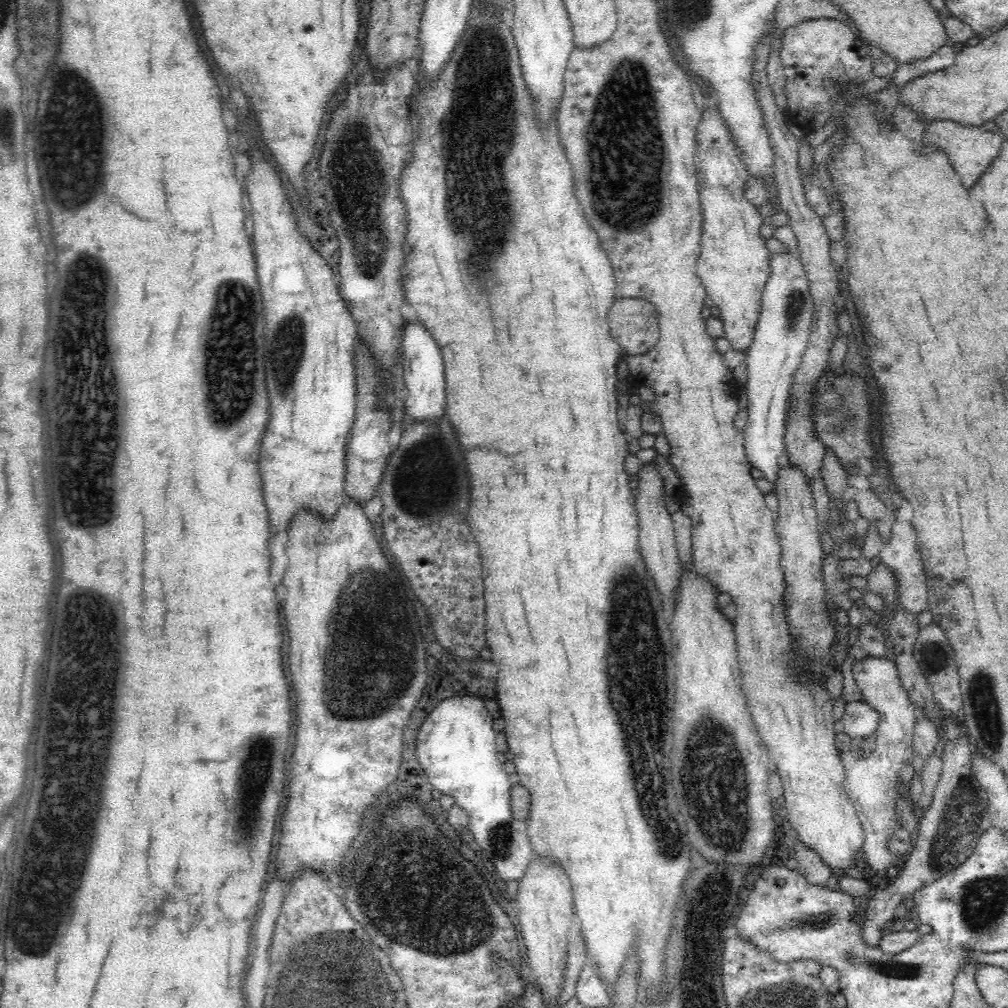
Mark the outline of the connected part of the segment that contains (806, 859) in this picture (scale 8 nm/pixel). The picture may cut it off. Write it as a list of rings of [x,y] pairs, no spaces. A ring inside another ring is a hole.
[[[794,837],[796,844],[796,861],[798,861],[798,873],[813,886],[827,888],[828,881],[832,878],[833,871],[810,848],[803,846]]]

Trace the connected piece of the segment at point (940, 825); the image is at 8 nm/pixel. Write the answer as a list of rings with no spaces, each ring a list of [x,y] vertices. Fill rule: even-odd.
[[[962,732],[960,740],[946,742],[941,777],[930,806],[918,818],[919,828],[914,837],[913,849],[903,858],[898,878],[884,890],[878,889],[872,896],[859,924],[860,935],[866,945],[877,946],[882,934],[890,929],[889,926],[895,919],[896,907],[903,904],[904,899],[965,862],[975,853],[978,840],[990,828],[994,828],[987,813],[986,791],[973,775],[973,747],[968,735]]]

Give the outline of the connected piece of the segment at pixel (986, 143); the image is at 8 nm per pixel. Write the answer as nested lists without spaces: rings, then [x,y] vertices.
[[[932,121],[923,134],[924,144],[942,149],[948,154],[948,160],[954,164],[956,172],[962,176],[960,182],[964,184],[964,188],[970,188],[972,184],[976,184],[976,180],[990,166],[992,158],[998,156],[1003,142],[1004,139],[1000,133],[991,133],[982,130],[980,127],[959,125],[952,121]]]

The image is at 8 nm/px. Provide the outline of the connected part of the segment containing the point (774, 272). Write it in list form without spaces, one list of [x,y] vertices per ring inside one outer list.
[[[774,252],[770,256],[770,276],[761,296],[760,314],[745,364],[748,381],[748,421],[744,431],[744,454],[752,468],[757,468],[762,477],[775,485],[785,454],[786,398],[793,386],[794,376],[809,345],[813,325],[814,305],[809,280],[796,252]]]

